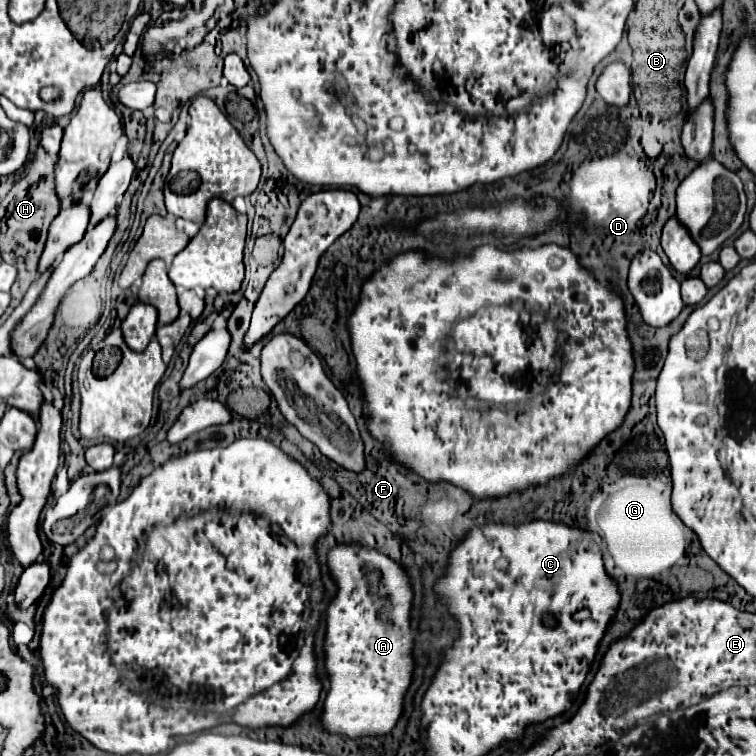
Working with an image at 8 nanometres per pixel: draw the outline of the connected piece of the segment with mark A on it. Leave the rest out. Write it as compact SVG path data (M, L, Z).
M338 545L328 555L330 571L338 583L338 595L328 605L328 629L326 629L326 669L330 675L330 691L324 703L322 727L330 733L346 737L386 735L390 733L402 713L402 701L412 677L412 631L410 631L410 603L412 589L406 571L390 557L378 551Z

